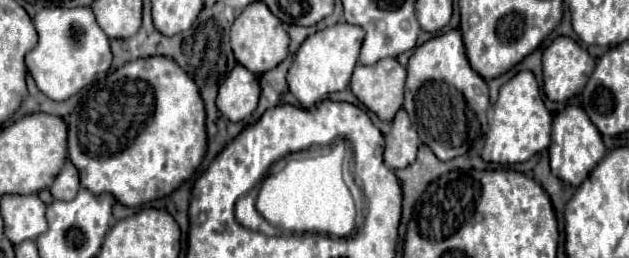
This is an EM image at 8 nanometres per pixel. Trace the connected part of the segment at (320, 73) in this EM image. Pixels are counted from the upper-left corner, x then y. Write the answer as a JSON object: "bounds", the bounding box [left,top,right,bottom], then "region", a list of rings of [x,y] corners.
{"bounds":[286,21,366,107],"region":[[[342,21],[342,23],[330,25],[322,31],[316,31],[314,35],[306,37],[306,41],[296,51],[296,57],[294,57],[292,67],[288,69],[288,77],[286,77],[290,91],[302,103],[302,107],[312,107],[318,101],[326,99],[326,95],[348,87],[350,75],[358,63],[364,35],[366,35],[366,31],[362,27]]]}

